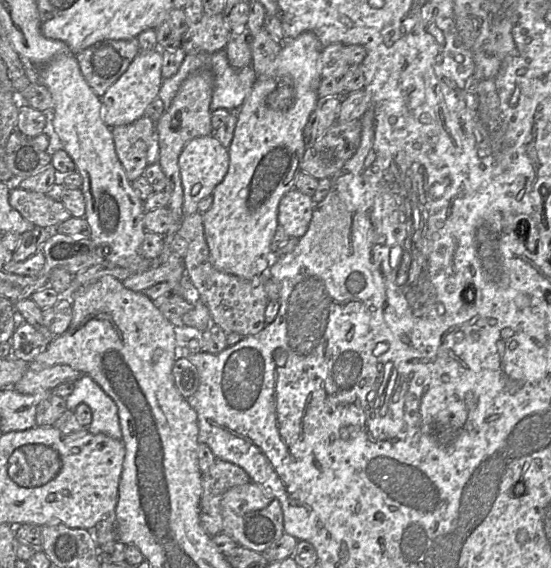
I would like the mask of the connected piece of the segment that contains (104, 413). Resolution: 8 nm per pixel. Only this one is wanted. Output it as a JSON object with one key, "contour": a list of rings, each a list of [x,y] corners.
{"contour":[[[83,375],[74,382],[73,392],[66,397],[67,410],[74,411],[76,407],[84,403],[91,408],[92,422],[87,430],[92,434],[105,434],[114,439],[121,439],[122,432],[119,424],[118,409],[115,402],[108,396],[104,390],[89,376]]]}

